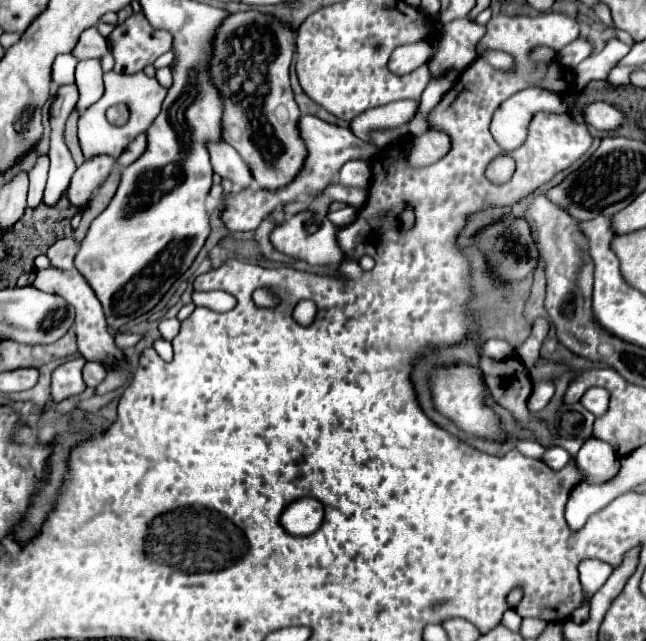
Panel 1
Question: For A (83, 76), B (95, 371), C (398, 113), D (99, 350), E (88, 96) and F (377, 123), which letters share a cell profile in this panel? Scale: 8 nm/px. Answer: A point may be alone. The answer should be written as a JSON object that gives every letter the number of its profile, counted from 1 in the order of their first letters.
{"A":1,"B":2,"C":3,"D":4,"E":1,"F":3}

